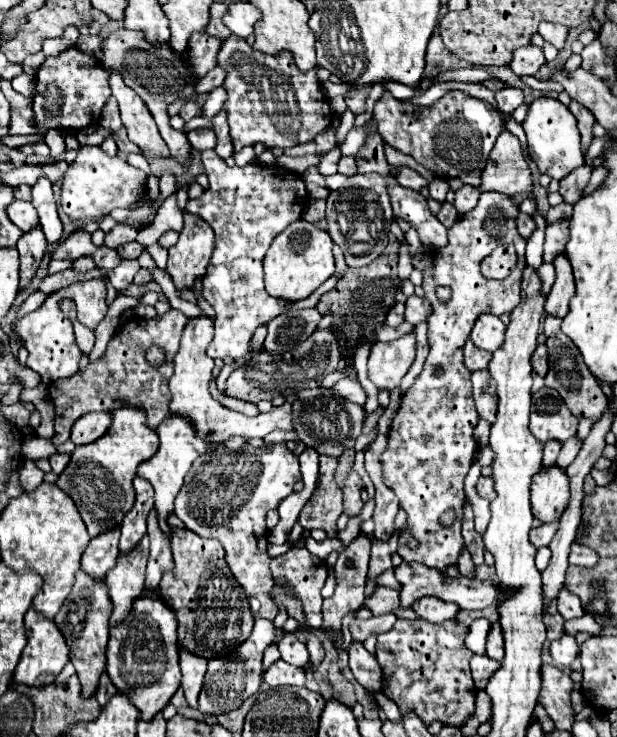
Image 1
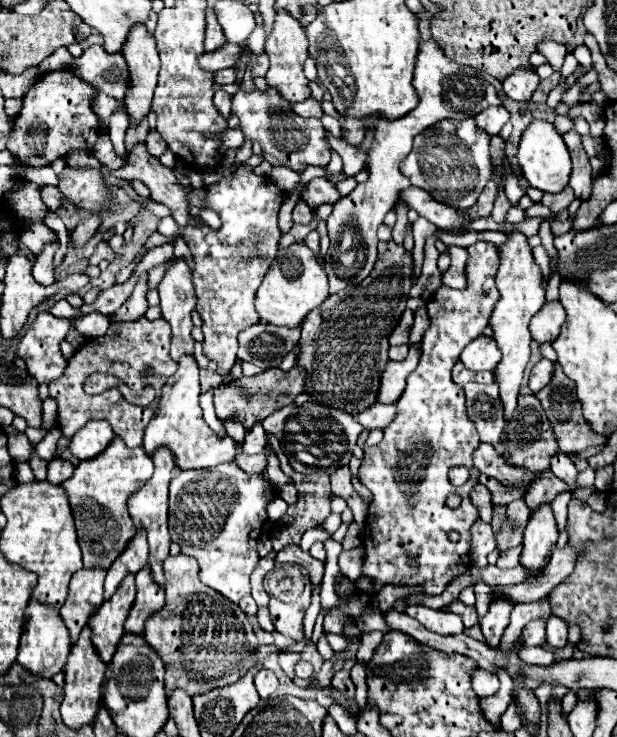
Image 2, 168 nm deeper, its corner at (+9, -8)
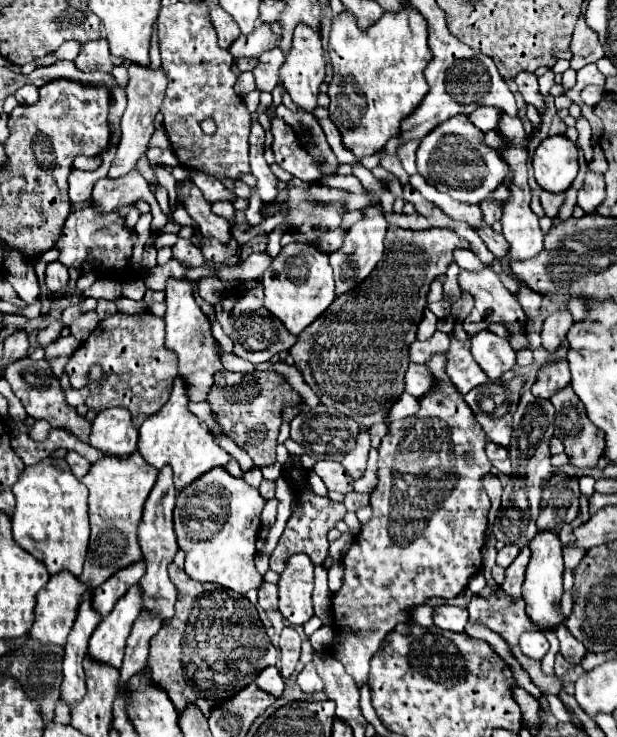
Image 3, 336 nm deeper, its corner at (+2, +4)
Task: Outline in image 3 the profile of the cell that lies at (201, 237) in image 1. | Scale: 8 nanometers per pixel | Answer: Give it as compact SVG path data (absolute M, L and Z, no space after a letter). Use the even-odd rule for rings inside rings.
M169 278L167 280L167 312L165 312L165 344L167 348L173 348L179 356L179 374L189 380L189 396L195 402L207 400L207 394L213 386L213 376L223 368L221 362L221 350L219 342L211 334L211 324L209 318L203 314L199 304L195 302L193 296L193 282L187 278Z

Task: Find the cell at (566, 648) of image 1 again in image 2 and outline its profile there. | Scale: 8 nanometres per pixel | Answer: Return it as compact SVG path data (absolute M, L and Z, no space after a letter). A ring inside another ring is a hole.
M538 646L538 648L520 648L518 650L518 656L524 662L528 662L528 664L542 664L542 666L546 666L546 664L554 662L552 650L544 648L544 646Z

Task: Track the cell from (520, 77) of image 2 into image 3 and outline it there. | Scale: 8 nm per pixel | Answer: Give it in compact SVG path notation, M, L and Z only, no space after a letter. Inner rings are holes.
M521 72L521 74L515 76L515 82L517 82L517 88L519 88L519 92L523 94L525 102L527 102L527 104L533 104L533 106L539 108L539 112L541 112L541 108L543 108L543 98L541 98L541 94L539 94L537 76L531 74L531 72Z

